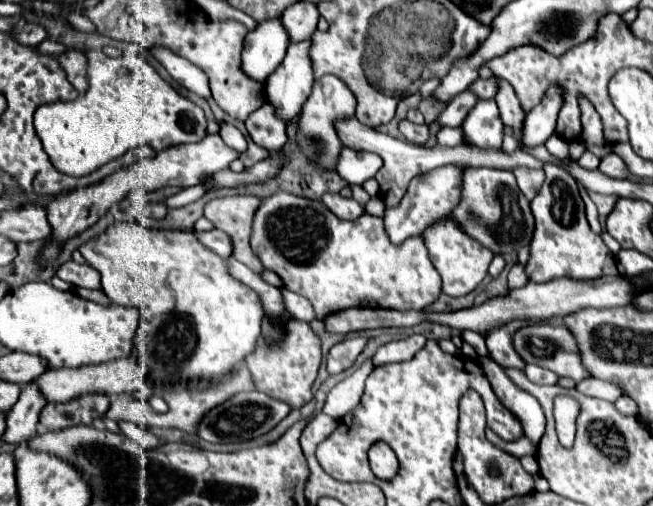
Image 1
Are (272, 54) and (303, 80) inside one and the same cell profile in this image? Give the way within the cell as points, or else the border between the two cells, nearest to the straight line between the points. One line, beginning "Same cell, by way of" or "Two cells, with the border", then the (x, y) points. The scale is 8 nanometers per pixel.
Two cells, with the border (264, 83), (269, 78), (269, 75), (272, 75), (277, 70), (277, 67), (281, 66), (281, 63), (285, 58), (287, 49), (289, 48), (290, 44)

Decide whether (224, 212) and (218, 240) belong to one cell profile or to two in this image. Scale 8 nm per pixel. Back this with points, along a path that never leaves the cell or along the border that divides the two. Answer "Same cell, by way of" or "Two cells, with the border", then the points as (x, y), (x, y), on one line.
Two cells, with the border (214, 228), (220, 229), (221, 231), (225, 231), (225, 233), (228, 233), (230, 235), (234, 247), (233, 258)

